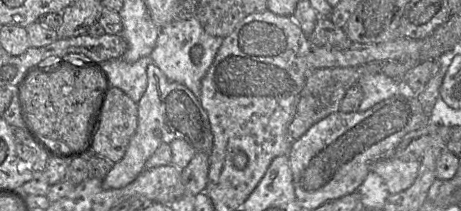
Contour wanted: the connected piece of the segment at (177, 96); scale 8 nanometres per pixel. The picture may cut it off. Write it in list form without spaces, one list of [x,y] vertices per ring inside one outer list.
[[[153,62],[147,67],[148,84],[142,98],[137,102],[138,124],[123,158],[116,162],[102,180],[102,187],[119,189],[133,182],[145,170],[145,163],[161,144],[175,139],[188,143],[196,152],[210,155],[213,134],[208,114],[198,97],[185,85],[169,80]]]

